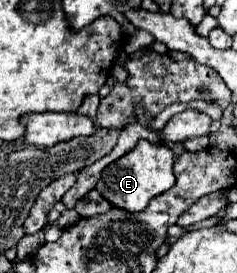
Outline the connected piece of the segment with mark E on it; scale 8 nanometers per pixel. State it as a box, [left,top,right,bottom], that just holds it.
[95,141,175,213]

